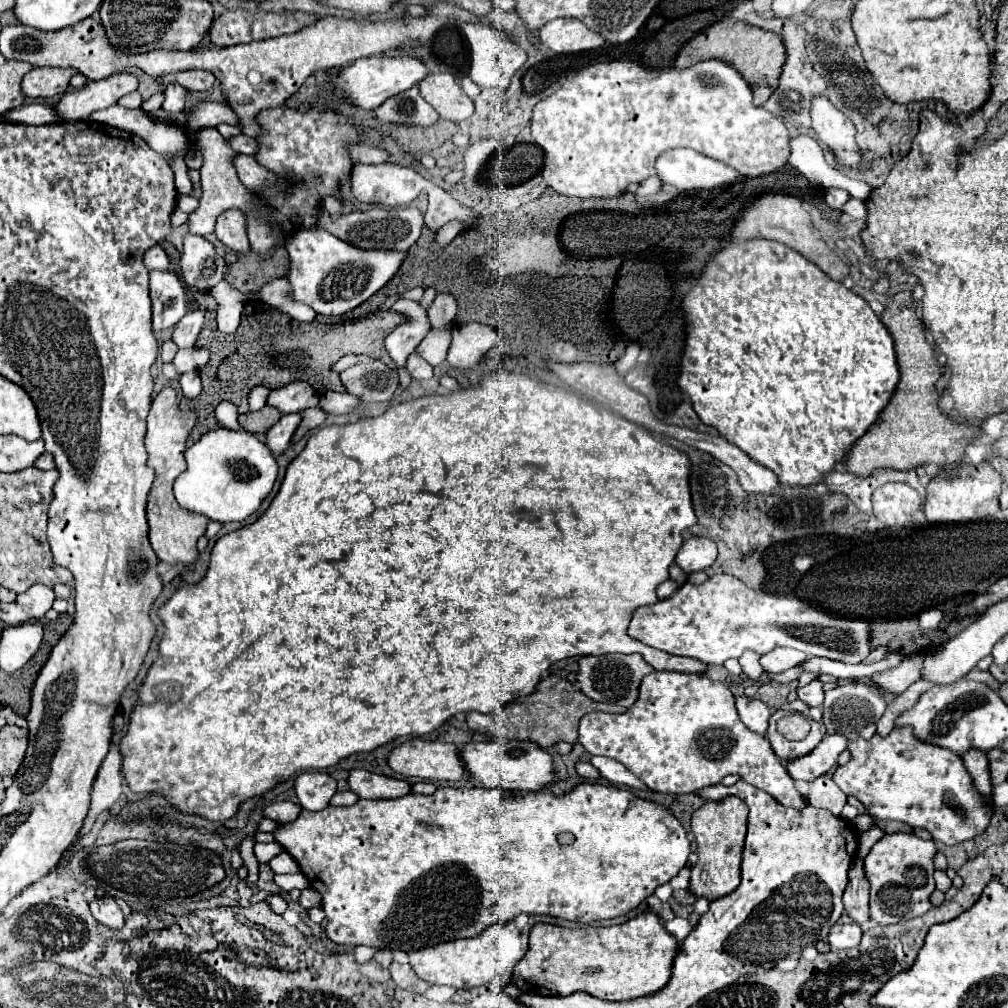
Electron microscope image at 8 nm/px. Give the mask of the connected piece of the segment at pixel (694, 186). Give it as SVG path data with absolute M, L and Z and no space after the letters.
M676 148L664 152L658 158L656 168L664 184L672 184L684 192L698 192L732 184L740 176L738 170L730 168L728 164L698 154L690 148Z

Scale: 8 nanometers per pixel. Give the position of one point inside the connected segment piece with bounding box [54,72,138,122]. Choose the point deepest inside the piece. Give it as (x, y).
(77, 105)

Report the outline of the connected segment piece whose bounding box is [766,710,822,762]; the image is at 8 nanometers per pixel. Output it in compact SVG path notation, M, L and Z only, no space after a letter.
M778 710L770 716L770 726L768 726L768 732L766 732L766 738L770 740L774 752L782 758L782 762L790 762L790 760L796 760L796 758L802 758L806 754L810 754L822 740L822 732L820 732L820 724L818 722L812 722L812 730L810 734L800 740L800 742L790 742L786 740L782 734L776 732L776 720L784 716L784 710Z

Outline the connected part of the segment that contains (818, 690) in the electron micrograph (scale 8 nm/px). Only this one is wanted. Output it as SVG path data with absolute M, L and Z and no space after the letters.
M814 680L814 682L810 682L810 684L802 686L802 688L798 688L796 694L798 694L798 700L802 700L808 706L822 706L822 702L824 702L822 682L818 682L818 680Z

